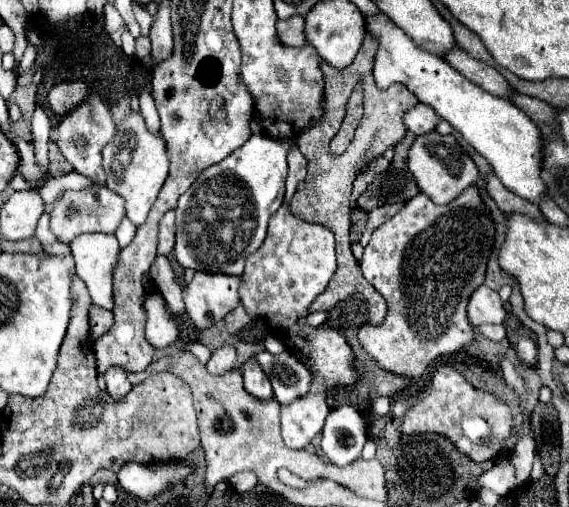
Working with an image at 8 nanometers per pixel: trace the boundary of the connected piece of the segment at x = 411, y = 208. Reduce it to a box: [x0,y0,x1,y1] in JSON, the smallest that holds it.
[358,187,494,379]

